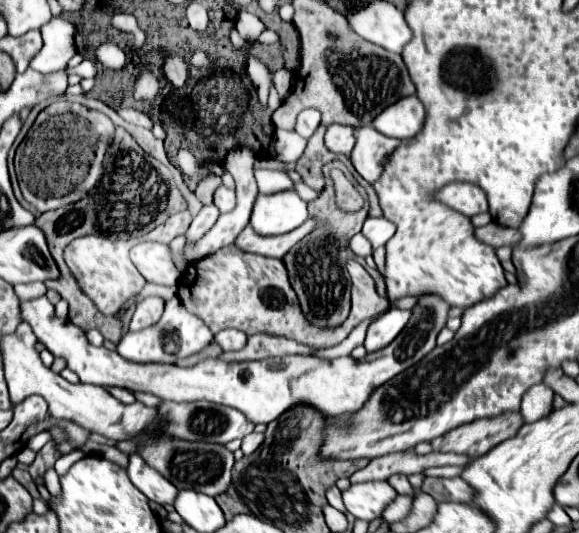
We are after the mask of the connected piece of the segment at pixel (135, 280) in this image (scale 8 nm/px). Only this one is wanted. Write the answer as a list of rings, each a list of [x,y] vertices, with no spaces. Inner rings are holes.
[[[82,236],[82,238],[72,240],[64,250],[64,260],[72,276],[76,278],[84,294],[94,302],[100,314],[106,314],[106,316],[116,314],[120,306],[134,294],[138,294],[144,286],[144,278],[140,276],[140,272],[130,260],[130,248],[134,244],[138,244],[138,238],[110,240],[106,236]]]

